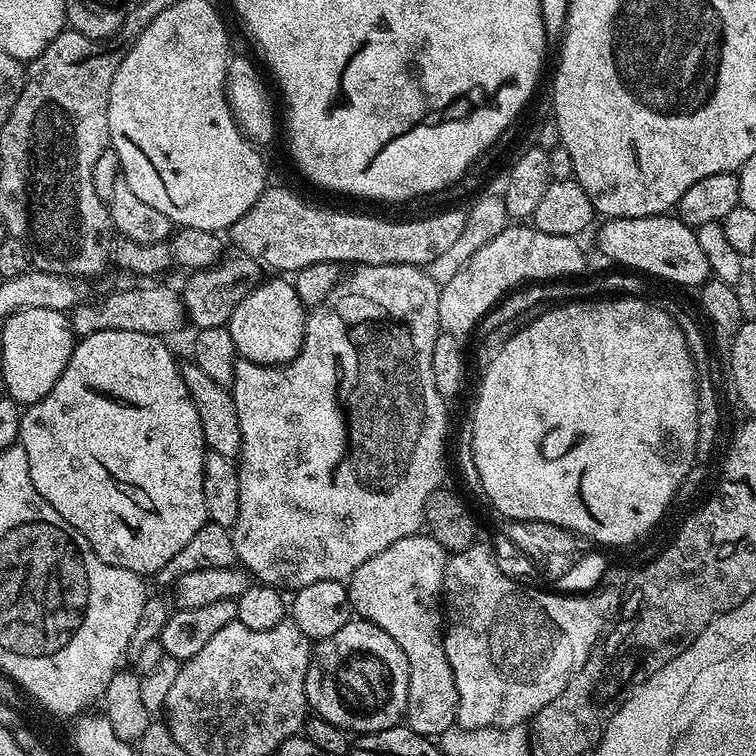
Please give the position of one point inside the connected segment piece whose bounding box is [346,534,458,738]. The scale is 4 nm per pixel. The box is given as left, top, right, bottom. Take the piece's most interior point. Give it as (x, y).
(400, 590)

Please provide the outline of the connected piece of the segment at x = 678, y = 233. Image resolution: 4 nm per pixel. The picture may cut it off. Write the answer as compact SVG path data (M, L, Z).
M675 215L647 216L646 218L608 218L603 221L600 229L597 227L596 244L613 260L613 265L623 266L628 270L635 270L649 277L657 276L660 280L669 280L672 284L685 284L686 287L695 289L712 276L710 262L706 260L706 254L702 252L702 246L698 246L698 238L695 231L688 224L684 224Z

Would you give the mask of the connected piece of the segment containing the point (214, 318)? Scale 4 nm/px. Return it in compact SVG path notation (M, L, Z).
M238 254L234 258L223 259L219 264L212 265L209 268L195 269L180 288L181 300L184 304L185 317L189 320L190 324L194 324L195 329L212 329L221 328L227 325L229 318L232 316L238 302L242 300L249 293L250 289L257 287L263 281L264 268L259 261L250 259L248 256Z

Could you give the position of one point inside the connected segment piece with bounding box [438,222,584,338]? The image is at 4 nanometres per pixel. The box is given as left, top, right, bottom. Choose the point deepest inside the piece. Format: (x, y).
(521, 255)

